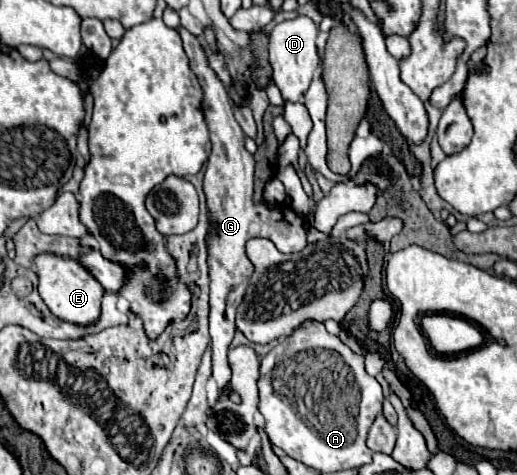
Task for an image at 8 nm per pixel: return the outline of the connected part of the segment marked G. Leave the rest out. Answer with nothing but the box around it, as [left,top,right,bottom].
[179,30,307,394]

